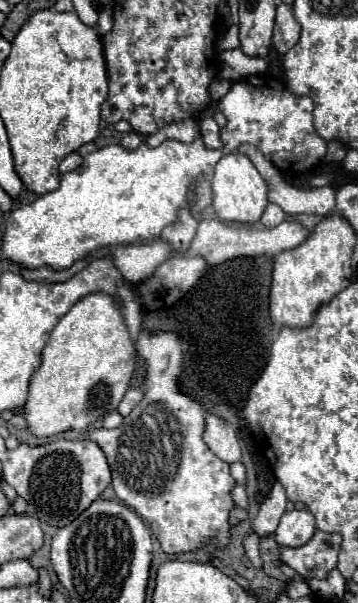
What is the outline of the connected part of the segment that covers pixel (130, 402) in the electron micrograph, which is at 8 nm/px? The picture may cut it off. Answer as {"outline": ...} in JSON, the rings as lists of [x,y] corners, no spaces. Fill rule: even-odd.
{"outline":[[[128,389],[128,393],[124,395],[124,399],[120,401],[120,405],[118,405],[118,413],[122,415],[122,417],[126,417],[140,401],[142,401],[142,397],[144,397],[144,391],[142,389]]]}

